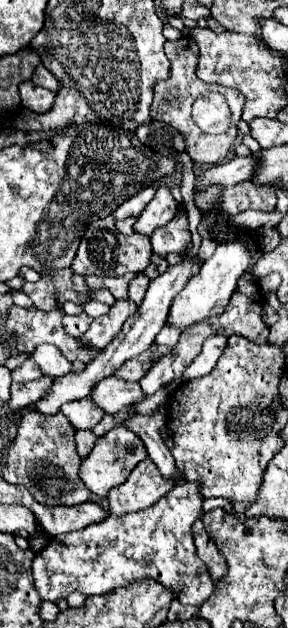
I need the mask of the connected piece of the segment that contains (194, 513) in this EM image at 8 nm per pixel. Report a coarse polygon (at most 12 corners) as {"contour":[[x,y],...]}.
{"contour":[[200,484],[54,536],[42,600],[154,578],[182,604],[214,592],[190,526]]}

